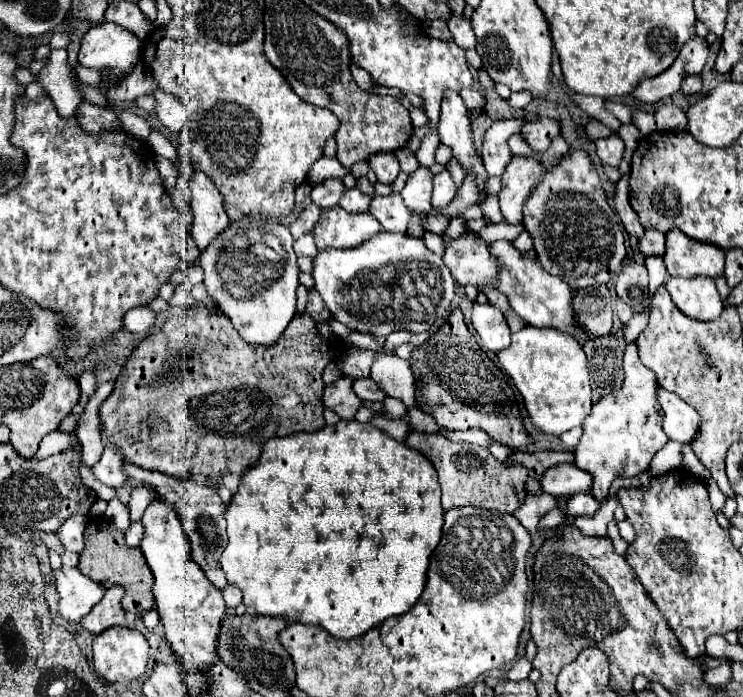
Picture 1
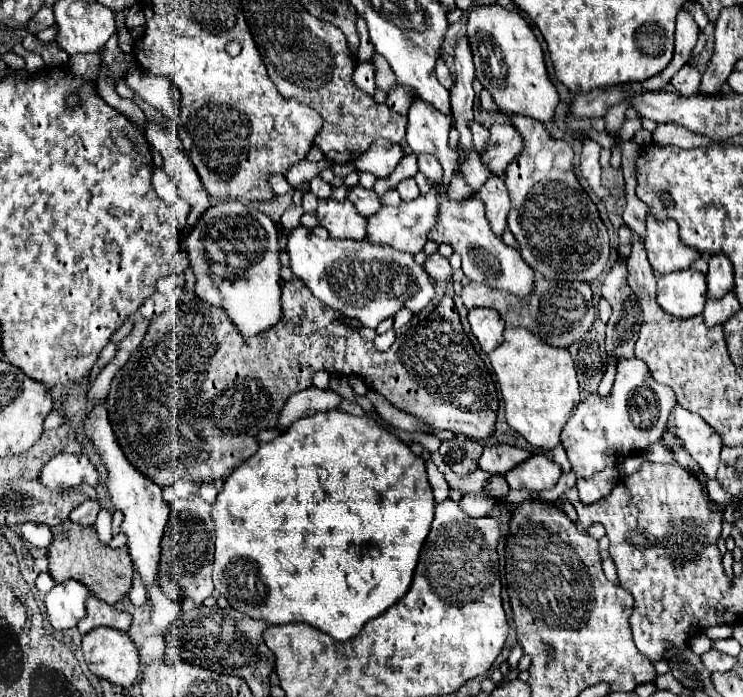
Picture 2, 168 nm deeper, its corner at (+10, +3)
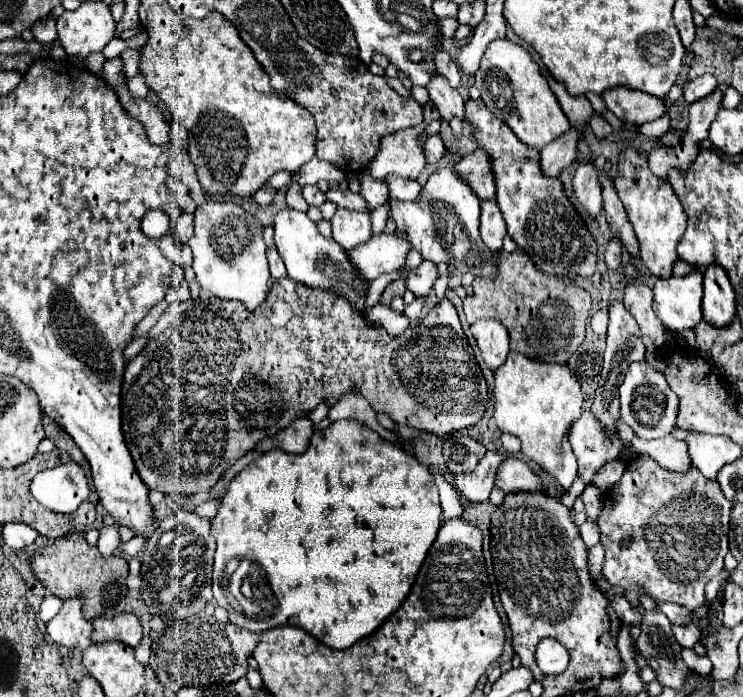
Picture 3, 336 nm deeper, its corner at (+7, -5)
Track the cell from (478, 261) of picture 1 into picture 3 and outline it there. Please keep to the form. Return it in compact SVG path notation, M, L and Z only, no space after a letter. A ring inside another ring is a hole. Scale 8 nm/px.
M423 261L407 275L405 285L407 285L407 291L411 291L415 297L425 297L433 289L435 279L437 279L435 265L429 261Z

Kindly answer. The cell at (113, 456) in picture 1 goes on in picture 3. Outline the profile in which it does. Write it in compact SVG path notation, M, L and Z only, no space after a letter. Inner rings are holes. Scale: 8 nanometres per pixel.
M69 461L37 473L31 481L31 493L51 511L73 513L83 501L87 501L89 481L85 471L75 461Z

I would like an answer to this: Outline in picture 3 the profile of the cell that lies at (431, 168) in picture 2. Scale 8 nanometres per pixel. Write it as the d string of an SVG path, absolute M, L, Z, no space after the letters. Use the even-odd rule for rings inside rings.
M441 133L427 135L427 139L425 139L425 157L427 157L427 163L429 165L437 165L443 159L443 153L445 153L445 143L443 143Z

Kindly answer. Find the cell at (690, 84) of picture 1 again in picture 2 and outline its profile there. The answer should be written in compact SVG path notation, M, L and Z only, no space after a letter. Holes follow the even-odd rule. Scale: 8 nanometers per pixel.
M684 65L674 77L672 77L672 85L674 85L674 89L678 91L678 93L682 93L682 95L694 95L696 91L698 91L698 87L700 87L700 73L692 67L692 65Z

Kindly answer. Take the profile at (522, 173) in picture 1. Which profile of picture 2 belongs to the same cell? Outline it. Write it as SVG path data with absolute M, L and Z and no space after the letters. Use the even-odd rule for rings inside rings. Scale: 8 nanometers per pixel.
M492 175L486 185L478 191L478 197L482 199L486 207L486 219L490 221L490 227L496 235L502 235L506 229L506 217L510 211L510 199L504 185L502 175Z

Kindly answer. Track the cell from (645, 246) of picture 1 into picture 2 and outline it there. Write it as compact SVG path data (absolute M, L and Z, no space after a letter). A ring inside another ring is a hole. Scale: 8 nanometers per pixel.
M622 225L618 229L618 235L620 235L620 255L622 257L628 257L630 255L630 229L626 225Z

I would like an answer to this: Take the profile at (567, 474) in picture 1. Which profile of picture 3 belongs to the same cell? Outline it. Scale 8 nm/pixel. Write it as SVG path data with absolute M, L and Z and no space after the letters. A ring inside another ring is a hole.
M505 457L501 467L497 469L497 479L495 487L499 487L505 493L519 493L519 491L541 491L541 481L539 477L531 471L531 467L515 457Z

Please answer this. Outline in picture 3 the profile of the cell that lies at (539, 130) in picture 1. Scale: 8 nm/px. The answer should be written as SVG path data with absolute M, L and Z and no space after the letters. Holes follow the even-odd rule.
M475 149L473 153L461 157L455 163L455 171L457 171L457 175L461 175L465 179L465 183L469 183L469 187L473 187L479 201L493 201L495 199L491 161L485 151Z

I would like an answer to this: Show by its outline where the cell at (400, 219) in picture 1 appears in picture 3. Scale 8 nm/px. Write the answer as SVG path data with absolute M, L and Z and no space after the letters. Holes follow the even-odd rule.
M329 189L325 193L327 201L335 203L337 207L345 207L345 209L355 209L355 211L367 211L367 203L363 201L363 197L359 193L353 191L341 191L341 189Z

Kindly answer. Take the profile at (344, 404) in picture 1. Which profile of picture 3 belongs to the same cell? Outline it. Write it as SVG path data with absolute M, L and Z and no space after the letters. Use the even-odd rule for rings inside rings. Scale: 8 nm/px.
M303 417L293 421L285 431L281 431L275 437L275 441L277 447L287 453L303 453L309 447L311 433L313 433L313 423L307 417Z

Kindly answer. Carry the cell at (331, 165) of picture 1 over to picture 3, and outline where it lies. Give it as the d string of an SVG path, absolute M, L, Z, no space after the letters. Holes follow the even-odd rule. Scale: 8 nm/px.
M279 171L279 173L275 173L269 181L267 181L267 185L271 187L271 189L287 189L287 185L289 185L289 181L291 181L291 173L287 173L287 171Z

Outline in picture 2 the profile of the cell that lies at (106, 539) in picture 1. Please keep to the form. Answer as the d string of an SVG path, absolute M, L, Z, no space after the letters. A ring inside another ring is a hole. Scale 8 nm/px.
M70 519L52 527L52 533L54 543L48 549L48 559L50 559L50 575L54 577L54 581L62 583L66 579L76 579L80 583L86 583L90 595L98 595L108 605L114 605L128 595L134 575L128 549L110 549L108 545L100 543L94 527L84 527L72 523Z

